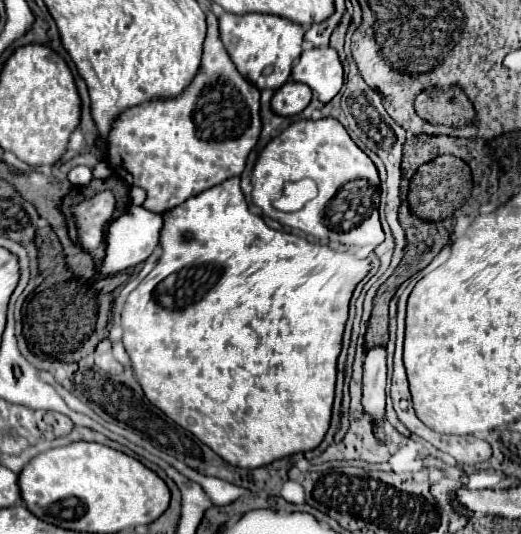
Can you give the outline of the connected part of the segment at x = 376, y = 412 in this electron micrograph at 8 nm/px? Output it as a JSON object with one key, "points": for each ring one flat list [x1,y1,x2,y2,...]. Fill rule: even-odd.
{"points":[[383,345,371,347,363,365,363,407,375,419,375,435,383,439,381,419,385,417,385,377,387,377,387,349]]}

